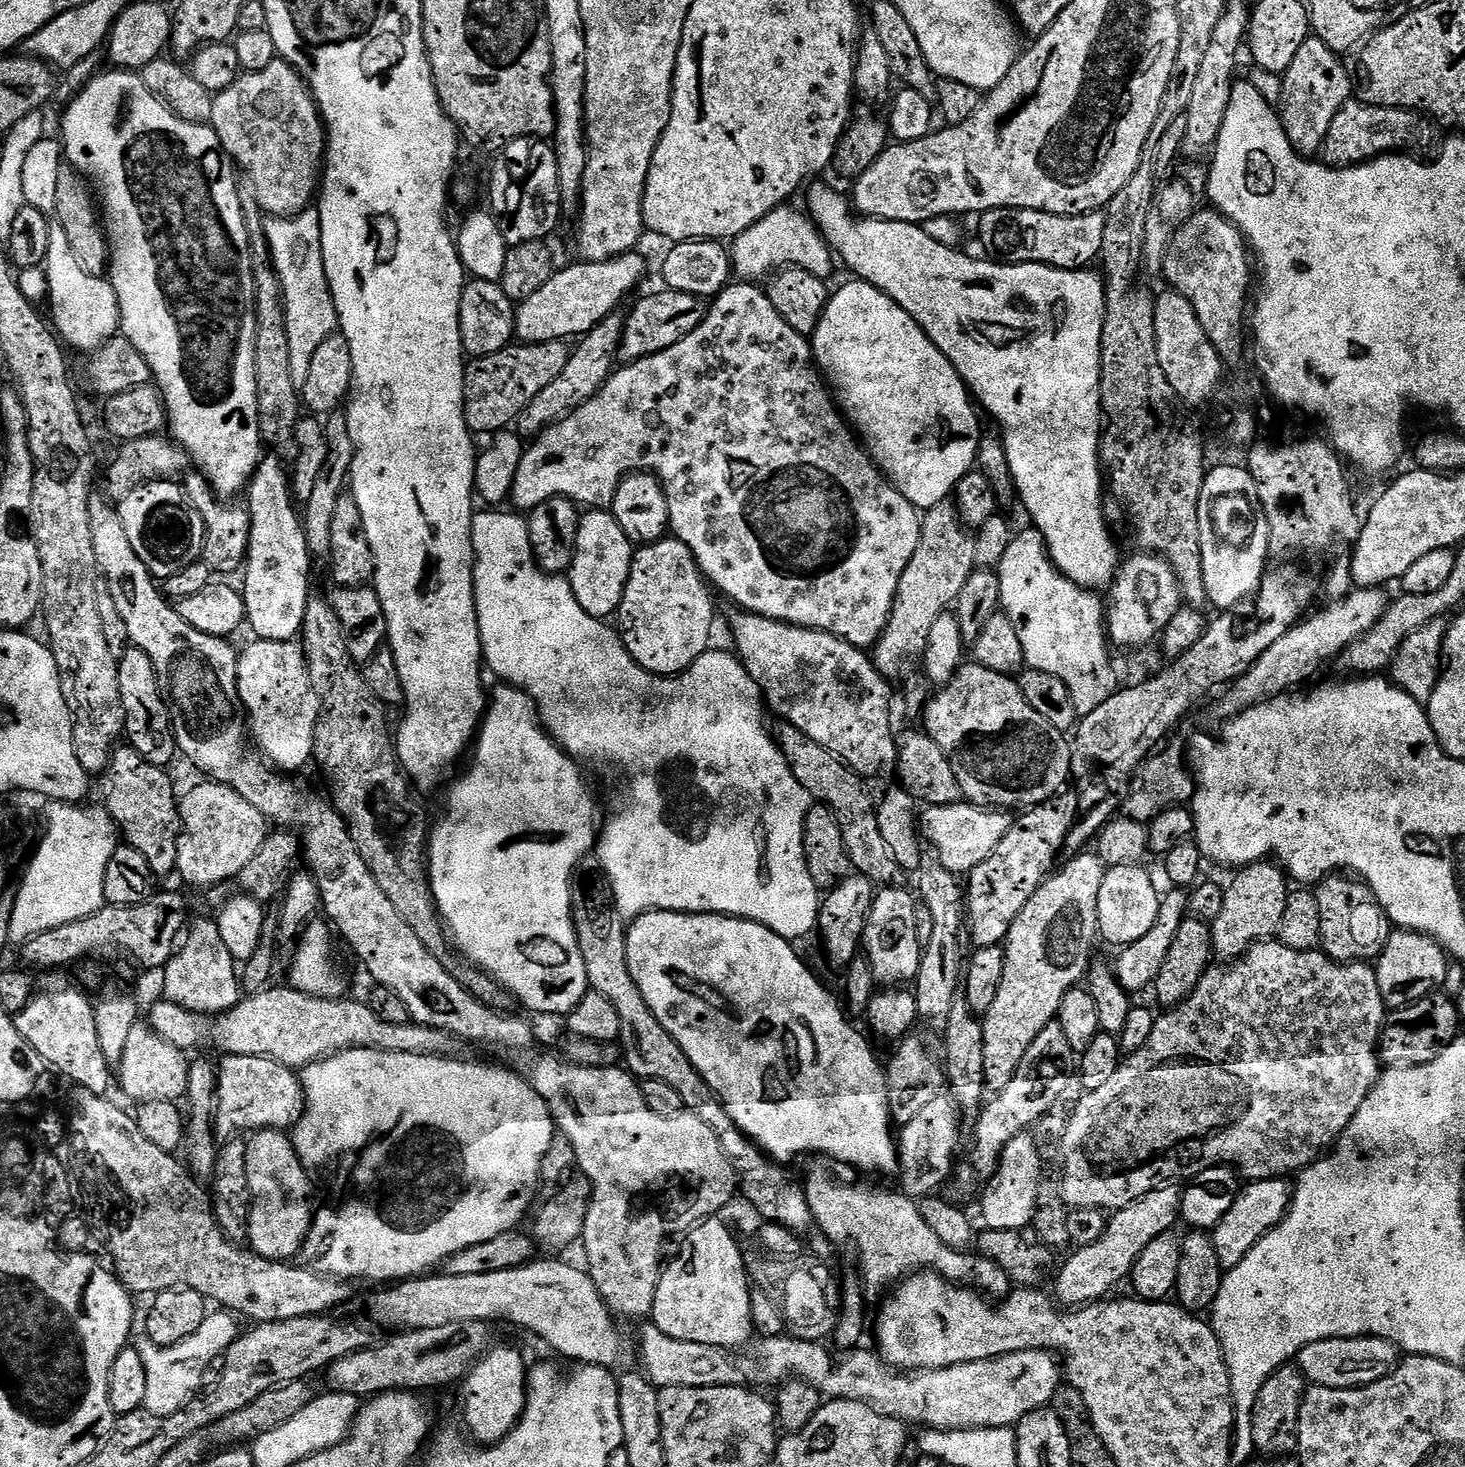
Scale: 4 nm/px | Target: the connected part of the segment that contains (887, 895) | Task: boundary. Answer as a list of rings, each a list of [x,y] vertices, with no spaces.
[[[884,886],[875,893],[872,909],[865,923],[862,952],[872,967],[875,979],[884,986],[915,981],[920,965],[922,945],[918,942],[918,929],[914,926],[917,901],[907,887]]]

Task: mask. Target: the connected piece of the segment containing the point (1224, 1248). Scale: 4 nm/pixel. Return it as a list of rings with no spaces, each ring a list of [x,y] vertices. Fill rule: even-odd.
[[[1275,1176],[1269,1180],[1248,1182],[1241,1187],[1236,1201],[1226,1210],[1223,1218],[1211,1229],[1214,1250],[1218,1250],[1218,1262],[1221,1269],[1230,1270],[1248,1256],[1248,1251],[1279,1222],[1292,1205],[1293,1181]]]

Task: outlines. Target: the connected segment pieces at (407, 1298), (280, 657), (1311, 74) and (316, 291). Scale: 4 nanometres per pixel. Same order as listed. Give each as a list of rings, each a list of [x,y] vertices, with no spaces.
[[[538,1258],[521,1268],[494,1270],[490,1274],[426,1274],[401,1281],[369,1298],[371,1323],[394,1328],[390,1330],[413,1332],[434,1330],[434,1326],[450,1326],[454,1322],[505,1320],[533,1332],[566,1359],[576,1360],[572,1362],[577,1365],[597,1364],[600,1368],[615,1369],[620,1360],[617,1321],[587,1271],[562,1261],[560,1258]]]
[[[291,640],[251,641],[239,653],[236,662],[236,685],[240,707],[246,713],[250,736],[261,748],[263,759],[269,765],[277,764],[284,772],[296,772],[314,756],[316,741],[316,702],[311,684],[296,680],[308,673],[308,661],[296,660],[299,643]]]
[[[1309,38],[1306,42],[1302,42],[1301,48],[1298,49],[1294,62],[1290,62],[1290,66],[1282,74],[1284,80],[1284,101],[1278,104],[1280,121],[1284,123],[1286,134],[1290,138],[1290,142],[1296,151],[1301,154],[1316,154],[1323,149],[1324,139],[1330,130],[1330,122],[1334,122],[1334,114],[1338,114],[1338,110],[1344,104],[1348,103],[1354,92],[1354,85],[1349,69],[1344,64],[1341,57],[1334,50],[1330,50],[1330,46],[1326,46],[1326,42]]]
[[[310,206],[296,216],[268,216],[264,221],[271,263],[280,279],[284,298],[286,337],[290,346],[290,377],[297,390],[303,389],[314,350],[338,328],[336,307],[322,258],[319,207]]]

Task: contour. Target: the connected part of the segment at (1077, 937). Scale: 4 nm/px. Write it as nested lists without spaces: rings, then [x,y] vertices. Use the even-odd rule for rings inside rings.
[[[1084,850],[1071,857],[1069,864],[1055,869],[1032,895],[1030,902],[1022,906],[1018,918],[1008,931],[1008,937],[1002,945],[1004,950],[1004,969],[1002,982],[996,991],[994,1006],[983,1013],[984,1028],[984,1066],[987,1075],[996,1086],[1010,1082],[1018,1070],[1018,1064],[1026,1050],[1034,1042],[1035,1036],[1050,1022],[1056,1020],[1056,1011],[1065,993],[1089,971],[1088,955],[1092,952],[1092,943],[1097,943],[1098,929],[1096,926],[1096,911],[1098,910],[1098,890],[1102,886],[1102,878],[1106,865],[1099,855],[1092,850]]]

